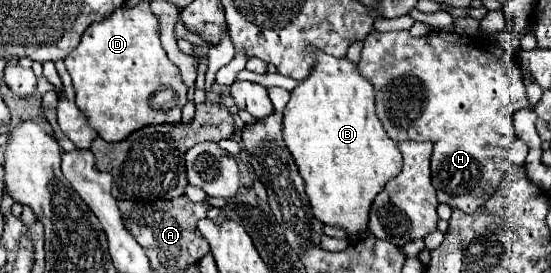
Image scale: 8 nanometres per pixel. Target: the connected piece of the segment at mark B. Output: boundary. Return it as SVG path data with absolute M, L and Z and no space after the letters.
M322 51L312 53L316 57L316 67L310 77L290 93L290 101L284 109L284 141L304 179L314 217L320 223L340 227L346 231L346 235L354 237L368 229L368 215L374 197L402 171L402 153L386 135L382 123L378 123L374 111L374 89L370 83L366 83L366 79L362 79L362 75L358 75L358 67L346 57L334 59Z

